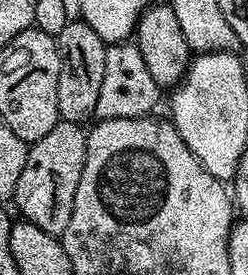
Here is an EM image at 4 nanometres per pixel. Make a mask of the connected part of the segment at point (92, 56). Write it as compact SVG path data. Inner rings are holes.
M69 21L66 29L56 36L56 43L60 47L62 69L58 73L58 113L65 123L87 124L87 119L95 116L95 105L98 104L98 93L101 92L102 77L105 76L105 62L107 46L83 21Z

